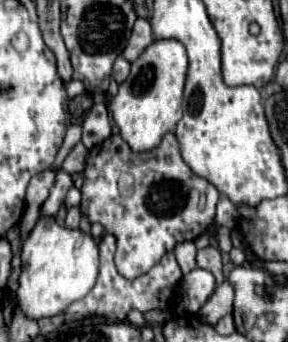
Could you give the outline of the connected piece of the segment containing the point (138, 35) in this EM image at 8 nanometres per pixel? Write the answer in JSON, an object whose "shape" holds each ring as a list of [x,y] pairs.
{"shape":[[[137,19],[135,27],[133,27],[133,35],[129,39],[129,45],[123,51],[123,57],[133,63],[133,59],[137,59],[137,55],[141,55],[141,51],[145,51],[145,47],[149,47],[149,43],[153,41],[153,33],[151,33],[151,25],[147,19]]]}

